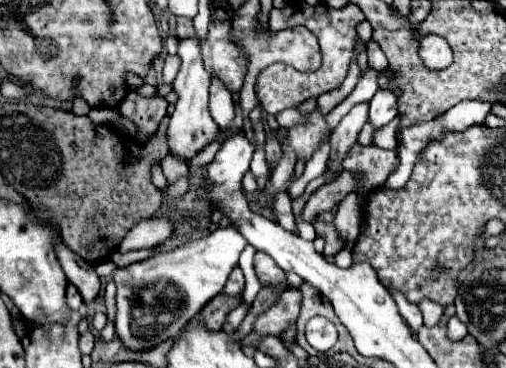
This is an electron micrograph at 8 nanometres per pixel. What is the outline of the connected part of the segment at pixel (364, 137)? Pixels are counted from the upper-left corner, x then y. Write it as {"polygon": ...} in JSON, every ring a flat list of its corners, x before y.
{"polygon":[[367,122,363,126,363,132,359,132,359,138,357,138,357,144,361,146,373,146,373,136,375,136,377,128,371,128,371,122]]}

